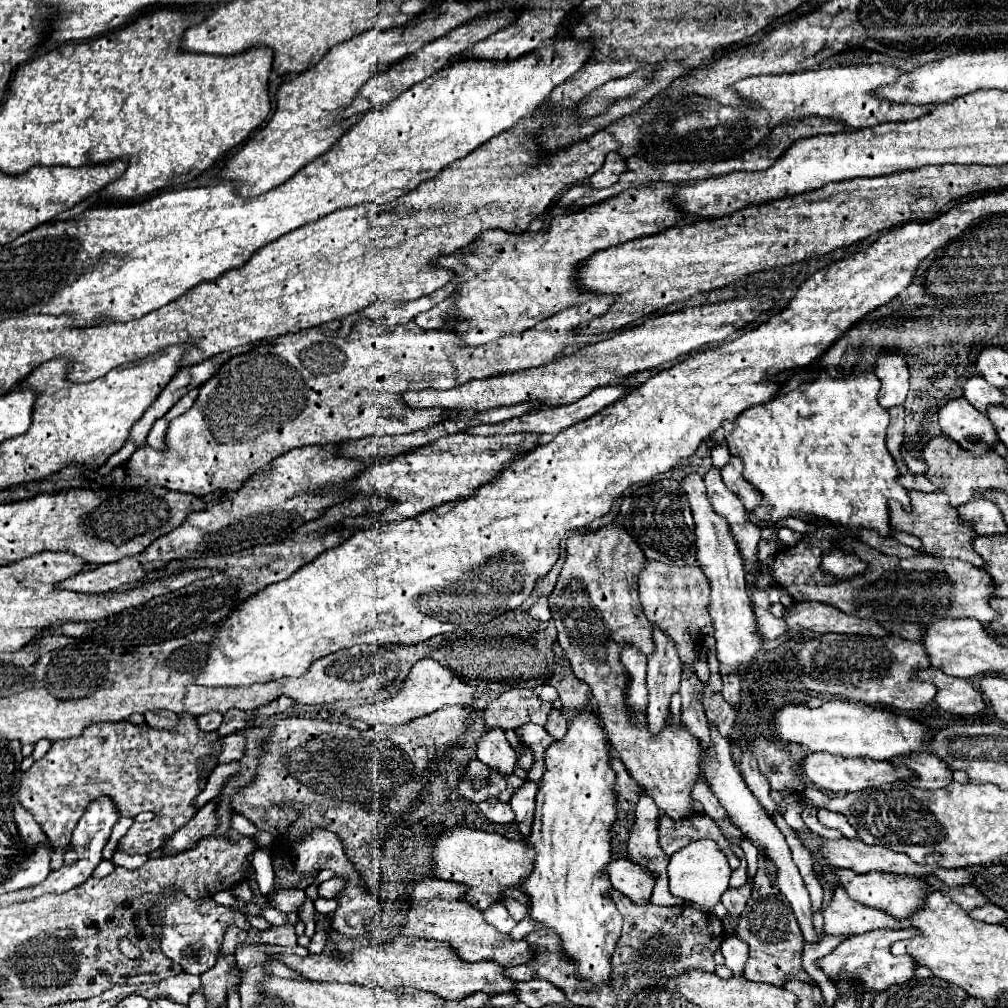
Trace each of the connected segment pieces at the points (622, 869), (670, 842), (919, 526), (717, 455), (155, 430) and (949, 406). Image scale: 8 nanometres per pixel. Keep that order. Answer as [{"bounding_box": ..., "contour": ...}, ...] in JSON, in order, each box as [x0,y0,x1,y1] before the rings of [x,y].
[{"bounding_box":[603,860,655,904],"contour":[[[611,860],[603,870],[611,886],[637,904],[647,904],[655,886],[655,876],[647,868],[641,868],[629,860]]]},{"bounding_box":[657,814,741,870],"contour":[[[663,814],[657,820],[657,824],[659,824],[659,828],[657,828],[659,830],[659,846],[663,848],[663,852],[667,856],[671,856],[679,848],[683,848],[695,840],[707,838],[707,840],[717,842],[717,846],[721,848],[721,852],[725,852],[729,866],[733,870],[739,868],[741,860],[731,852],[729,842],[725,840],[721,828],[707,814],[693,814],[693,816],[689,816],[689,820],[671,820],[669,816]]]},{"bounding_box":[889,490,983,566],"contour":[[[911,490],[911,506],[913,510],[905,512],[899,502],[895,500],[889,502],[889,524],[893,530],[917,536],[927,554],[943,556],[943,558],[957,558],[957,560],[971,562],[973,566],[983,566],[981,556],[971,548],[971,540],[977,536],[977,532],[959,520],[957,510],[949,508],[949,500],[943,492],[927,494],[927,492]]]},{"bounding_box":[711,444,731,468],"contour":[[[717,444],[717,446],[711,448],[711,460],[713,460],[713,466],[721,468],[721,466],[725,466],[725,464],[729,462],[729,458],[731,458],[731,454],[729,454],[729,448],[727,448],[725,444]]]},{"bounding_box":[147,418,167,448],"contour":[[[159,418],[155,424],[153,424],[153,428],[149,430],[149,434],[147,434],[147,446],[151,446],[151,448],[163,448],[165,446],[165,430],[167,430],[167,420],[165,418]]]},{"bounding_box":[939,400,997,454],"contour":[[[949,400],[939,408],[939,426],[945,436],[975,454],[989,450],[997,442],[995,428],[987,414],[977,412],[967,400]]]}]

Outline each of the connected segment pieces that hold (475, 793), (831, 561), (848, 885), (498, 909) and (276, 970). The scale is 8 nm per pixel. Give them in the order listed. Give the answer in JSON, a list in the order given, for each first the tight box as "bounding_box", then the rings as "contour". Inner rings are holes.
[{"bounding_box":[459,760,523,802],"contour":[[[471,760],[459,782],[459,796],[471,802],[481,802],[487,798],[509,802],[513,790],[519,788],[521,782],[523,780],[519,776],[501,776],[499,772],[493,772],[493,768],[485,768],[479,760]]]},{"bounding_box":[821,550,865,578],"contour":[[[833,550],[823,556],[821,566],[825,572],[831,572],[837,578],[851,578],[865,570],[865,564],[861,560],[857,560],[855,556],[843,556],[841,550]]]},{"bounding_box":[835,868,927,920],"contour":[[[837,868],[835,870],[837,876],[837,884],[841,888],[845,888],[845,892],[849,894],[851,900],[857,900],[859,904],[865,904],[869,908],[877,908],[881,912],[889,912],[889,916],[903,920],[909,914],[913,914],[921,900],[927,896],[925,890],[925,882],[913,876],[897,876],[897,874],[885,874],[885,872],[867,872],[867,874],[857,874],[845,868]]]},{"bounding_box":[483,902,517,934],"contour":[[[497,902],[497,904],[489,906],[487,910],[483,910],[483,916],[485,916],[485,922],[487,922],[487,924],[491,924],[493,928],[497,928],[497,930],[503,932],[503,934],[509,934],[509,932],[515,928],[515,924],[517,924],[517,922],[509,916],[507,908],[505,908],[501,902]]]},{"bounding_box":[268,961,306,980],"contour":[[[271,961],[268,963],[268,972],[282,978],[293,978],[295,980],[306,980],[299,973],[291,970],[288,966],[279,961]]]}]

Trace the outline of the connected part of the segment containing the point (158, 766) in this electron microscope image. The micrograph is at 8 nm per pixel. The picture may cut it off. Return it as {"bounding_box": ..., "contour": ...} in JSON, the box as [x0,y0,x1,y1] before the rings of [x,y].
{"bounding_box":[17,714,219,870],"contour":[[[179,714],[179,718],[181,722],[175,730],[153,730],[147,724],[135,726],[131,722],[127,724],[91,724],[77,738],[53,742],[49,752],[41,760],[37,760],[29,772],[23,774],[17,796],[19,796],[21,806],[27,808],[35,816],[35,820],[41,824],[43,832],[47,834],[51,842],[53,870],[63,866],[63,854],[71,840],[71,832],[75,830],[85,806],[97,796],[109,796],[119,808],[121,816],[137,816],[139,812],[145,812],[145,810],[157,812],[158,815],[151,822],[135,822],[129,828],[129,832],[119,840],[117,848],[127,854],[160,849],[167,840],[171,839],[171,834],[177,828],[185,826],[193,818],[193,814],[197,812],[193,808],[193,798],[205,788],[205,778],[199,776],[199,760],[205,762],[207,770],[215,766],[211,756],[219,750],[219,744],[217,744],[219,736],[217,732],[199,730],[195,716],[191,714]]]}

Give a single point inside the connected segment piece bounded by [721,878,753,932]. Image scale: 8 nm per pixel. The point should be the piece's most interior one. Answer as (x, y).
(734, 899)

